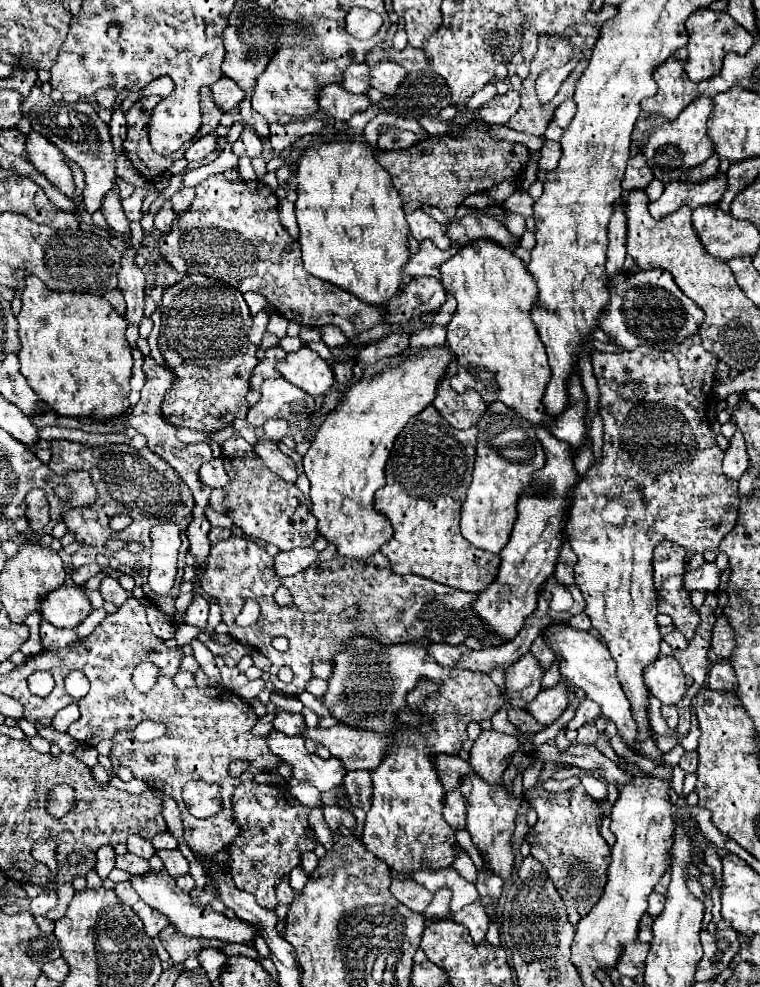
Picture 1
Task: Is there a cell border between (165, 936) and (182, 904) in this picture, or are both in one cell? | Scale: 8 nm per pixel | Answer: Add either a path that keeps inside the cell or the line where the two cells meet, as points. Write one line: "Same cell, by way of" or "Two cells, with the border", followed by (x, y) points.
Two cells, with the border (170, 925), (173, 925), (174, 929), (177, 929), (181, 934), (184, 934), (188, 937), (217, 939), (225, 943)

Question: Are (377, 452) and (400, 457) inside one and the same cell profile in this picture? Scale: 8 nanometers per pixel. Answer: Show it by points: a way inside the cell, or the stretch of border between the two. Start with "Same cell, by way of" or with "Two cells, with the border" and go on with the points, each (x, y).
Two cells, with the border (375, 492), (388, 482), (385, 476), (387, 460), (397, 436), (399, 436), (411, 419)

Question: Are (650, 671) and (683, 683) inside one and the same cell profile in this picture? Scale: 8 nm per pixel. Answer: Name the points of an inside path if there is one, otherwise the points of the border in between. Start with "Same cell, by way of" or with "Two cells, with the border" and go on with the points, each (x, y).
Same cell, by way of (667, 678)

